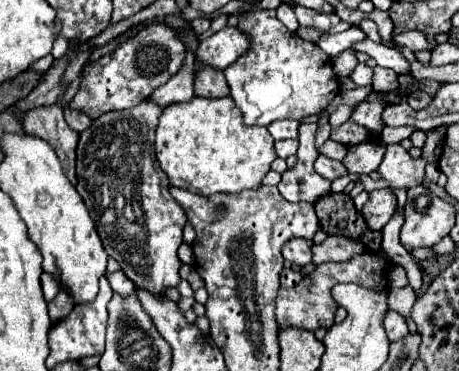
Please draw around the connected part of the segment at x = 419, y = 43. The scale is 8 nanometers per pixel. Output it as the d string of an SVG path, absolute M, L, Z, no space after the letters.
M405 32L405 34L399 34L395 38L395 42L411 48L413 52L417 52L417 50L433 50L435 48L433 44L427 42L427 38L425 38L423 32Z

